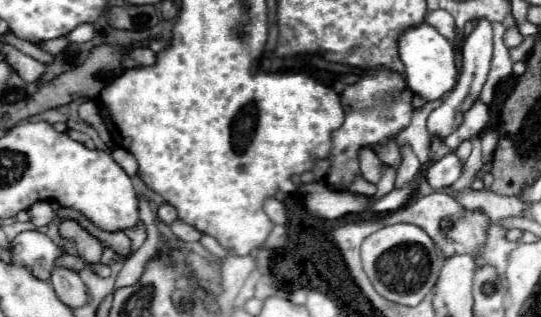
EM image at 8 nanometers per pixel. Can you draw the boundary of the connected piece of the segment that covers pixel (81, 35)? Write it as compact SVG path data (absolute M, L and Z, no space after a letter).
M81 24L67 36L67 40L69 42L87 42L93 38L93 34L95 34L95 28L91 24Z

